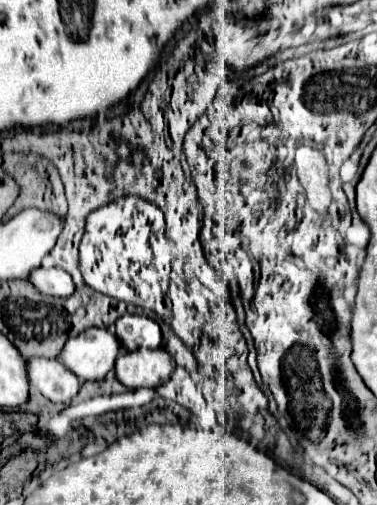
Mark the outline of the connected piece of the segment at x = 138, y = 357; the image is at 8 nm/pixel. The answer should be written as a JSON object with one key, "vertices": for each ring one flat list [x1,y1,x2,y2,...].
{"vertices":[[138,349,116,359,116,379,128,389,160,387,172,375,174,363,164,349]]}

